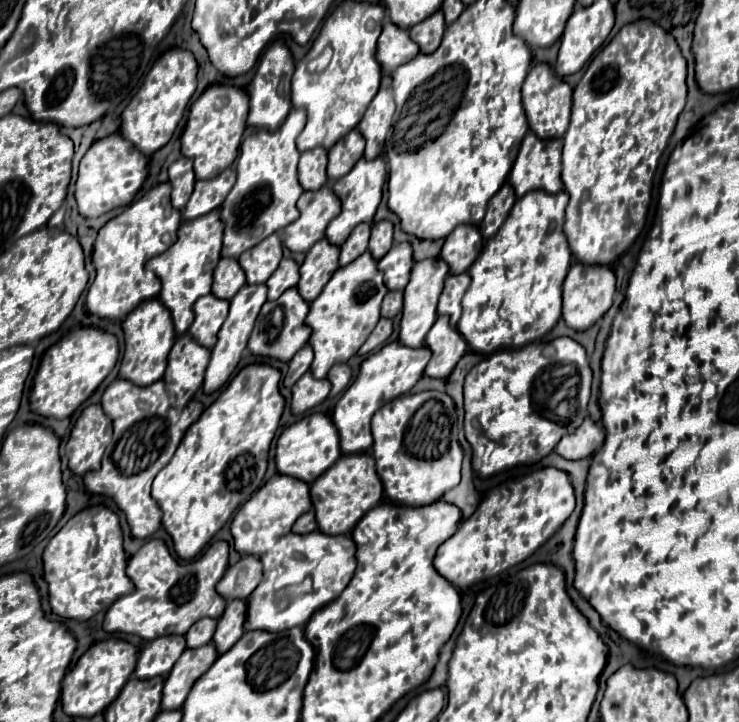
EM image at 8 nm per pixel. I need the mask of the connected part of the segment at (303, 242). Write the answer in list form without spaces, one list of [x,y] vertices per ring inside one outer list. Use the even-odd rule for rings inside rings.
[[[324,184],[320,190],[302,192],[298,198],[300,218],[284,228],[284,246],[290,252],[308,252],[320,238],[326,226],[342,212],[340,198]]]

